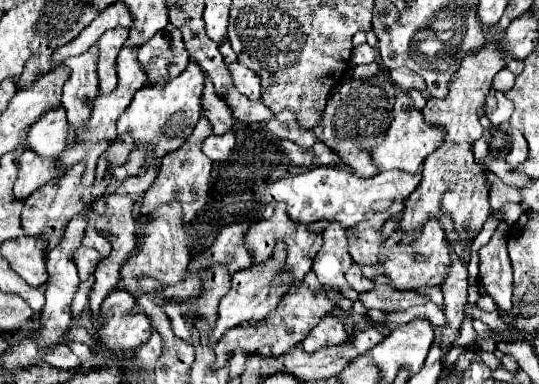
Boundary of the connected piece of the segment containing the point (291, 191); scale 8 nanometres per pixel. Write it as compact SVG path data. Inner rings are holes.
M315 167L307 173L285 177L281 181L271 183L263 193L255 197L255 203L287 203L289 215L295 221L313 223L319 219L331 219L341 223L343 227L353 227L363 219L367 211L387 211L393 201L407 199L421 183L421 169L417 173L403 173L399 169L383 171L371 179L355 177L353 173L347 173L337 167Z

